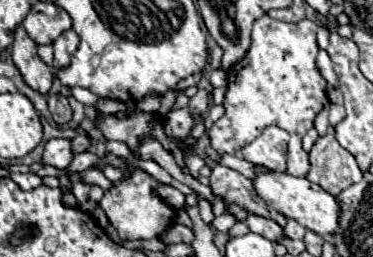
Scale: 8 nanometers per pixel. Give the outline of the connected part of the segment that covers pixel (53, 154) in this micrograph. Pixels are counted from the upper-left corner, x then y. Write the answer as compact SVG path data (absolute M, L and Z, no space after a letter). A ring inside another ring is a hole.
M50 139L44 147L42 161L46 165L54 165L58 169L66 169L74 157L72 143L68 139Z

